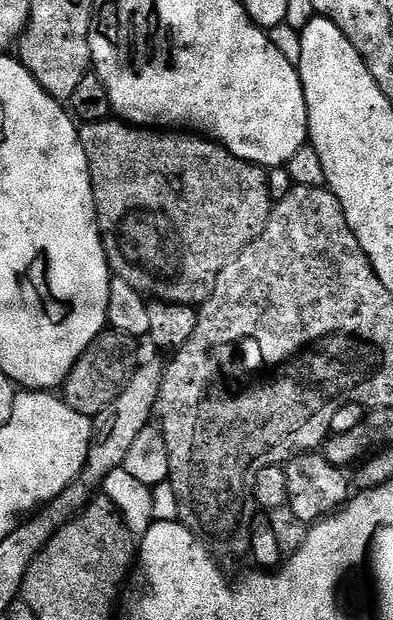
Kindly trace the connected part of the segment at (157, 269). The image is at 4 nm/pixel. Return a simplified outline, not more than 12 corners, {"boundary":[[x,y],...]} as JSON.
{"boundary":[[80,128],[115,279],[204,304],[272,213],[199,134]]}

